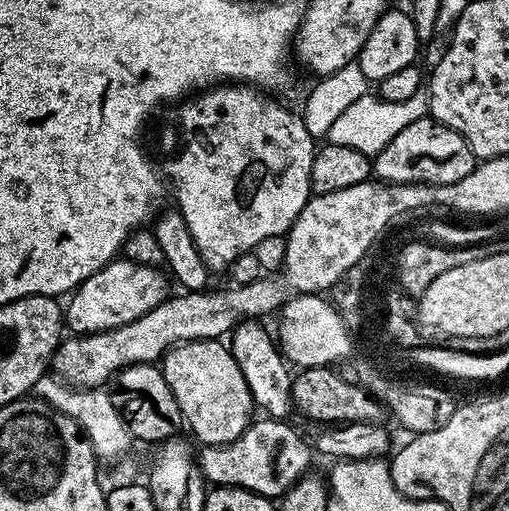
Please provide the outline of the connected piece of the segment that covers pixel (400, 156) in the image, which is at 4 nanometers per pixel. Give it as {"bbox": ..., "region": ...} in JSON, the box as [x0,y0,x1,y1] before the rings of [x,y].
{"bbox":[371,116,475,184],"region":[[[426,116],[407,124],[387,148],[383,148],[371,162],[371,170],[380,181],[395,184],[455,184],[455,180],[463,180],[463,176],[471,176],[475,159],[467,140],[455,132],[455,128],[447,128],[436,122],[432,116]]]}

